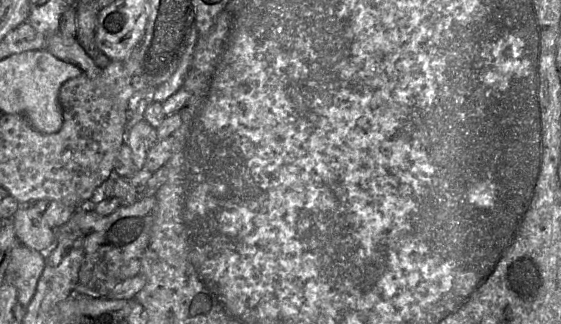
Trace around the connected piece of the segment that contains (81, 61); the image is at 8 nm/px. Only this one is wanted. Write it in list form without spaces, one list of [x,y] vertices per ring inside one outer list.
[[[55,33],[46,40],[46,50],[57,58],[76,65],[88,78],[95,79],[102,71],[76,38]]]

